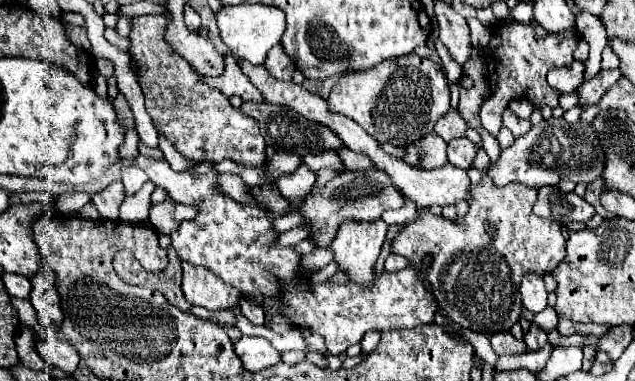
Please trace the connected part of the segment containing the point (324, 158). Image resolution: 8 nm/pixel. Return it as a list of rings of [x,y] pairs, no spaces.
[[[324,151],[324,153],[318,153],[318,155],[306,155],[304,163],[312,171],[318,171],[318,169],[332,169],[336,173],[346,171],[346,167],[342,167],[342,159],[338,159],[338,155],[334,151]]]

